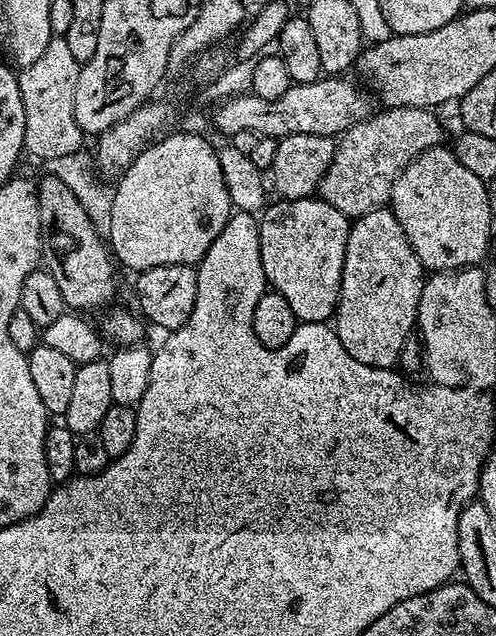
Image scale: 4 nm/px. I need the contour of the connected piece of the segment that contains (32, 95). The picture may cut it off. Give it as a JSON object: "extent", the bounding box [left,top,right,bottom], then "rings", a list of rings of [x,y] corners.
{"extent":[18,37,85,163],"rings":[[[52,37],[49,48],[35,63],[18,71],[21,100],[25,104],[23,149],[44,163],[84,149],[85,135],[73,113],[74,93],[81,63],[74,59],[65,38]]]}

